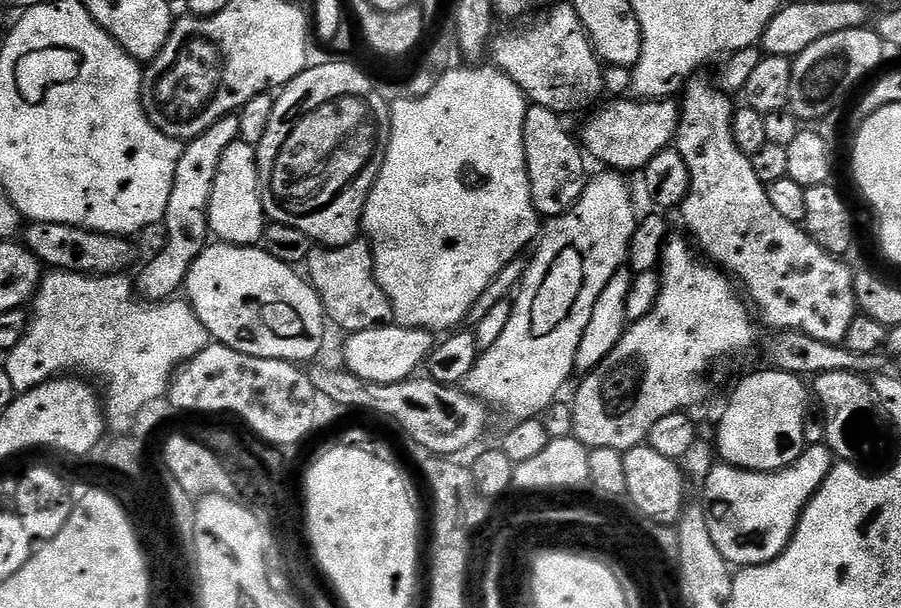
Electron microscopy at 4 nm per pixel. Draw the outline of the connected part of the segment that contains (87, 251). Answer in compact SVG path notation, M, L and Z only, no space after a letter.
M35 222L29 223L28 240L26 246L34 253L41 265L52 270L62 272L84 272L87 276L111 276L125 271L124 267L134 258L134 248L123 236L107 236L101 232L91 232L85 228L75 228L69 224L59 224L58 222Z

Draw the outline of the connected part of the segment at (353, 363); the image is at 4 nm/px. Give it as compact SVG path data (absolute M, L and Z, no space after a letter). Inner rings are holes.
M395 322L379 324L370 330L358 330L344 344L343 367L368 384L397 384L411 380L421 371L434 347L433 333L425 328L402 328Z

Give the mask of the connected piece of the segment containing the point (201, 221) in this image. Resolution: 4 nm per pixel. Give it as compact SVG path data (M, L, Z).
M229 114L183 145L178 166L174 170L174 190L170 190L170 202L163 219L168 231L166 248L157 257L147 261L140 277L134 280L134 287L143 299L166 300L175 297L179 293L176 291L185 287L190 266L200 257L210 240L208 207L214 174L218 174L218 162L222 162L226 146L239 138L238 115Z

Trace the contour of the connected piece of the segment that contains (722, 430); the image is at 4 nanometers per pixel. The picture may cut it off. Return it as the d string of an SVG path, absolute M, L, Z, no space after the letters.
M777 370L768 372L752 372L732 392L732 401L724 408L720 416L720 425L716 428L716 448L720 451L719 459L725 464L733 464L736 468L744 468L748 472L781 472L783 468L789 468L798 457L803 456L806 447L804 443L804 416L810 410L810 392L804 389L805 382L799 375Z

